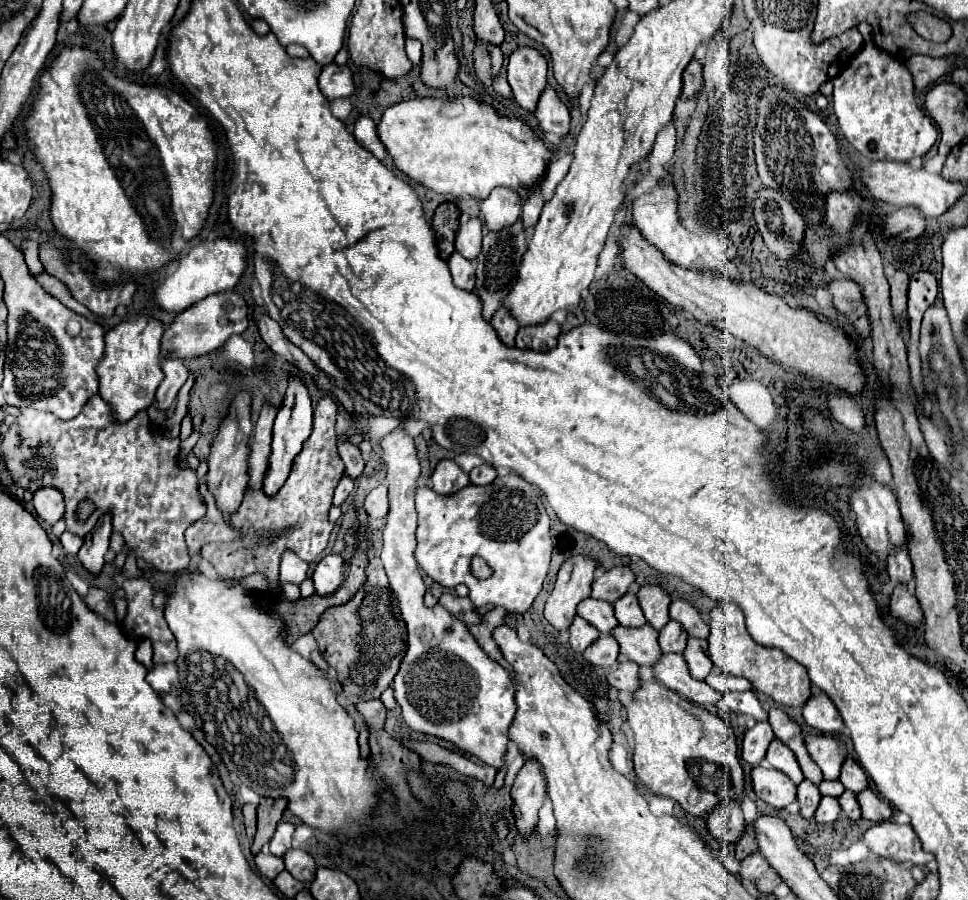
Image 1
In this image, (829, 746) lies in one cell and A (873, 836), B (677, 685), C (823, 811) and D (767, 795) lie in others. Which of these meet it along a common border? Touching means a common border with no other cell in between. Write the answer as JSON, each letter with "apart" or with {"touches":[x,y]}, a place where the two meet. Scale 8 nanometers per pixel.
{"A":"apart","B":"apart","C":"apart","D":"apart"}

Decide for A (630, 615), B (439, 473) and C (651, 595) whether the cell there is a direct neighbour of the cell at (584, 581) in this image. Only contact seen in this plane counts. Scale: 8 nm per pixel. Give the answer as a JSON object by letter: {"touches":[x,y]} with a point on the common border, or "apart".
{"A":"apart","B":"apart","C":"apart"}

